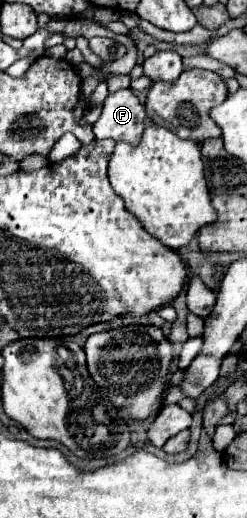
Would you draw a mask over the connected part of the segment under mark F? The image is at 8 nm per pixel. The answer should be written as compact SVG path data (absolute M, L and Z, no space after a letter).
M122 89L110 93L102 103L102 113L98 121L92 125L96 139L114 139L128 141L130 145L138 145L144 131L146 111L132 89Z

